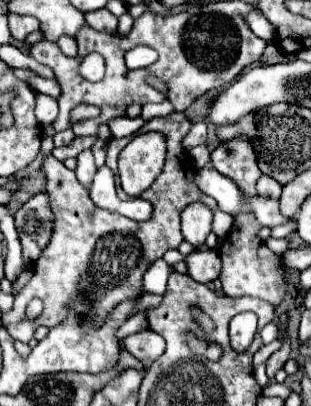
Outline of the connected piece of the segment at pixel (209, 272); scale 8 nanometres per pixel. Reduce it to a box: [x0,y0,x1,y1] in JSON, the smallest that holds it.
[185,249,221,283]

